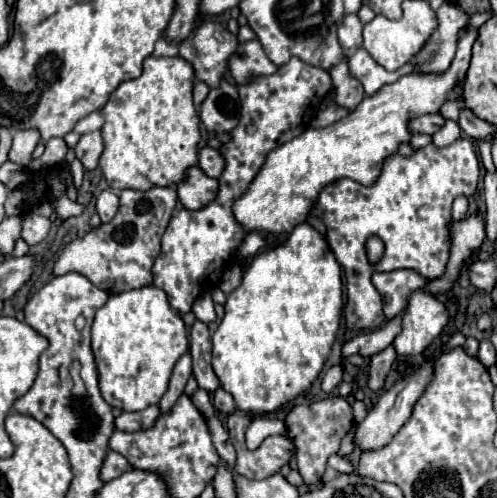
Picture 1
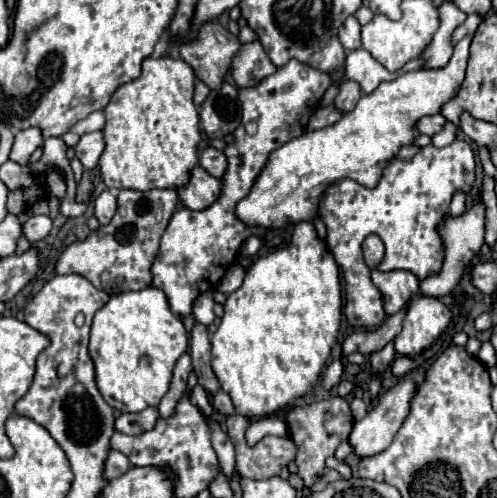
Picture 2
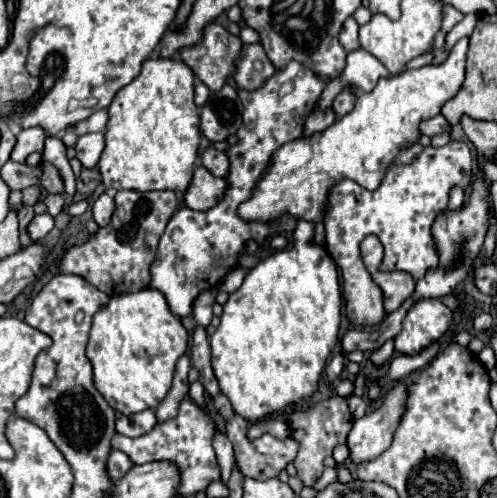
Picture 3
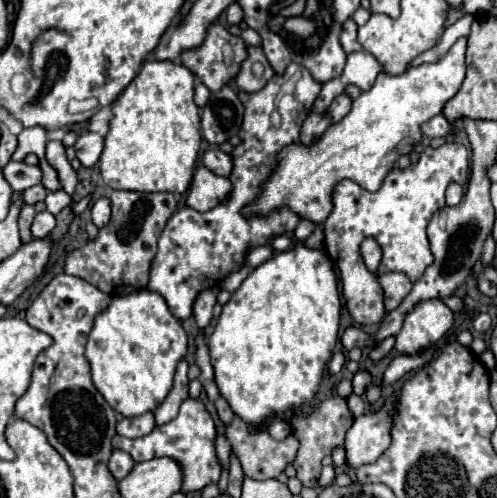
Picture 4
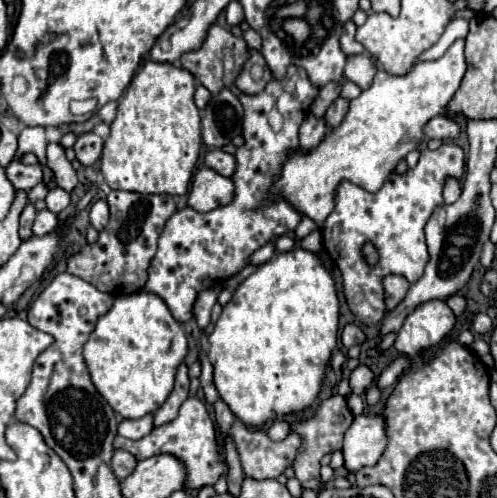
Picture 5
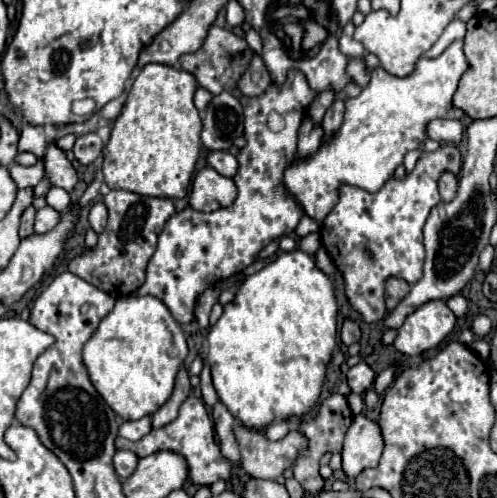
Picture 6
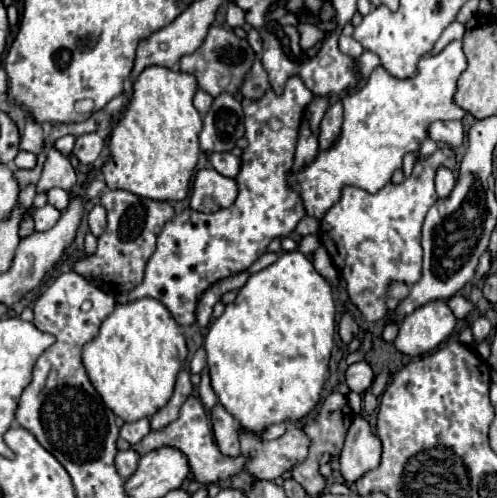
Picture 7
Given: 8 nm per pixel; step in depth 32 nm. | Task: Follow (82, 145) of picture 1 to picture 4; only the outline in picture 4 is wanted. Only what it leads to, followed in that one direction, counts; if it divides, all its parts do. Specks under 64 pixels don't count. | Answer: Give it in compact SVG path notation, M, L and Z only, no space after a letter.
M86 132L78 136L74 148L76 148L76 158L82 162L82 166L92 168L100 160L100 154L104 150L104 138L100 134Z

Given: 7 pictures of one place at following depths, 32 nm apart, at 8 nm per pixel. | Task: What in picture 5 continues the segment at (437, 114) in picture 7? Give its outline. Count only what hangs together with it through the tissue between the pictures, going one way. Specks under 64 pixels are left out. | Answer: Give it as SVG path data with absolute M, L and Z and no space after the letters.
M456 40L442 58L438 58L434 62L420 62L420 64L416 64L404 76L392 76L392 74L388 74L384 70L378 70L378 74L374 76L372 86L368 90L362 90L362 94L358 98L350 100L350 110L344 116L344 120L342 120L340 126L328 128L326 136L322 138L322 142L316 148L312 148L312 150L300 150L300 148L296 148L296 150L292 150L288 154L286 162L282 164L282 170L280 170L278 178L270 186L268 200L270 202L286 200L302 216L308 216L318 226L322 226L324 220L326 220L326 216L328 216L328 212L332 212L334 190L336 190L336 184L340 184L340 180L352 180L356 186L360 186L360 188L364 188L368 192L380 190L382 184L384 184L384 180L396 168L396 164L410 150L416 150L418 144L422 142L422 138L424 138L422 126L430 118L444 114L446 104L452 100L452 96L460 88L464 72L466 72L464 40Z

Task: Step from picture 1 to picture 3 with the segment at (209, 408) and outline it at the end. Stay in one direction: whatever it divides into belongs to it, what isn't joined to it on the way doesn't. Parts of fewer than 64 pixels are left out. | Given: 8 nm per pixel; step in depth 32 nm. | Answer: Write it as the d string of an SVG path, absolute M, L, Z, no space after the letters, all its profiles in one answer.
M199 381L194 382L189 387L189 397L190 399L200 405L206 412L208 412L208 408L206 406L204 400L204 388Z

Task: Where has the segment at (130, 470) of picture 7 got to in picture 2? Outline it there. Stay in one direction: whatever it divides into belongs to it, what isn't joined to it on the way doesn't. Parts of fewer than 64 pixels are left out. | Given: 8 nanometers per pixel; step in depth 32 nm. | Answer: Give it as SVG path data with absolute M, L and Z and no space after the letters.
M110 450L106 462L104 462L104 478L106 480L112 480L112 478L118 478L122 476L124 472L128 472L132 468L132 464L128 462L128 458L122 454L122 452L116 452L116 450Z

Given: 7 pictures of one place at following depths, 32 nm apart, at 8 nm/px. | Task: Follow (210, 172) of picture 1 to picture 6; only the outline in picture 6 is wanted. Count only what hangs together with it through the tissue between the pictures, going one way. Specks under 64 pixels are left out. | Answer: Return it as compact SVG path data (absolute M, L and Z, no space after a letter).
M212 150L212 152L208 152L206 162L216 172L220 172L222 176L228 176L228 178L232 178L236 174L236 170L238 170L236 156L230 154L230 152L224 152L224 150Z

